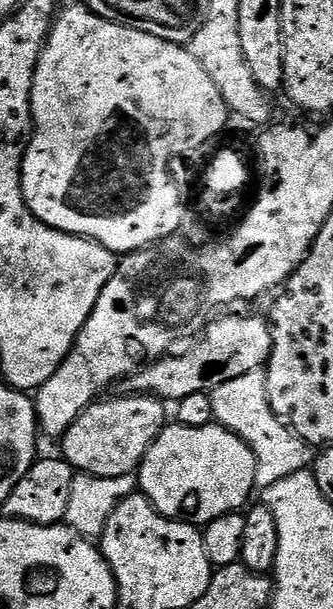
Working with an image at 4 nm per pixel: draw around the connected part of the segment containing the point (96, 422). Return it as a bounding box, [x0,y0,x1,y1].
[62,395,166,477]

